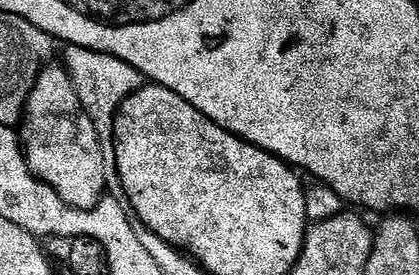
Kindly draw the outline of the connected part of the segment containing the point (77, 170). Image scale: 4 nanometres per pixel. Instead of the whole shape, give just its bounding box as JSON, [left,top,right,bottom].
[20,64,108,210]

